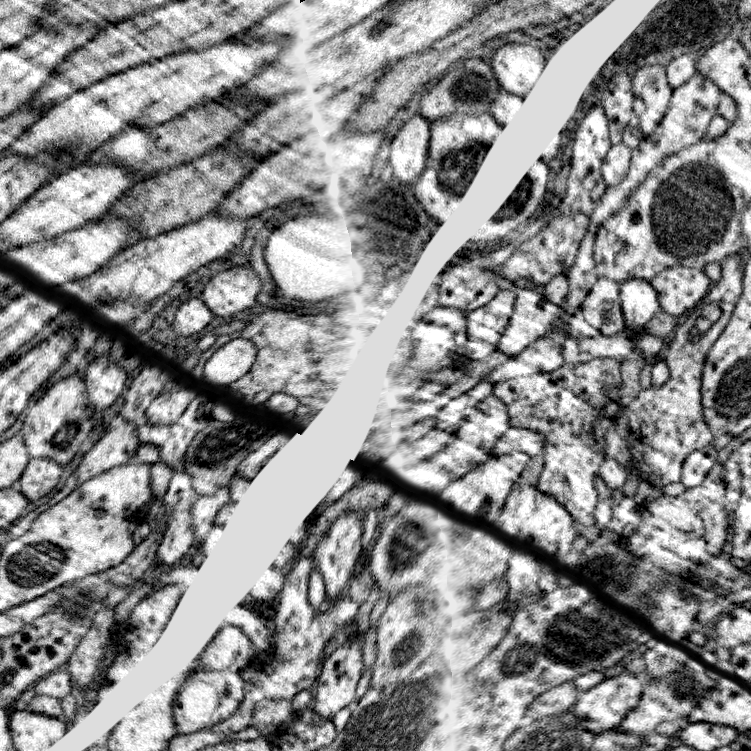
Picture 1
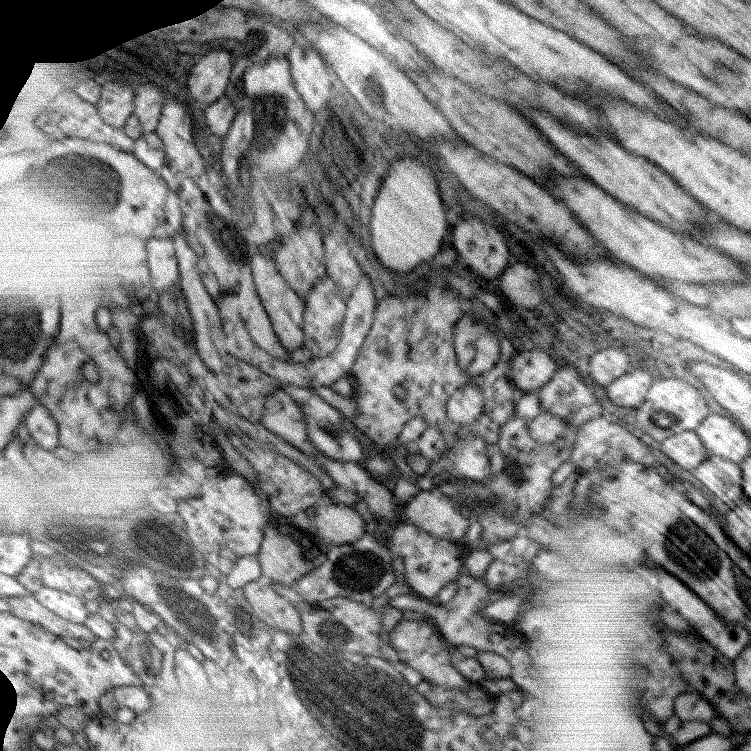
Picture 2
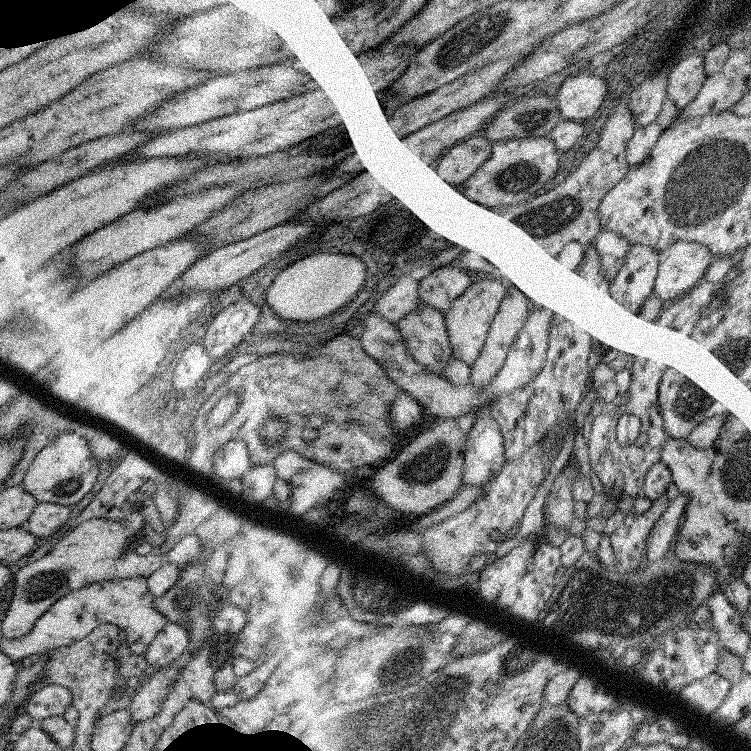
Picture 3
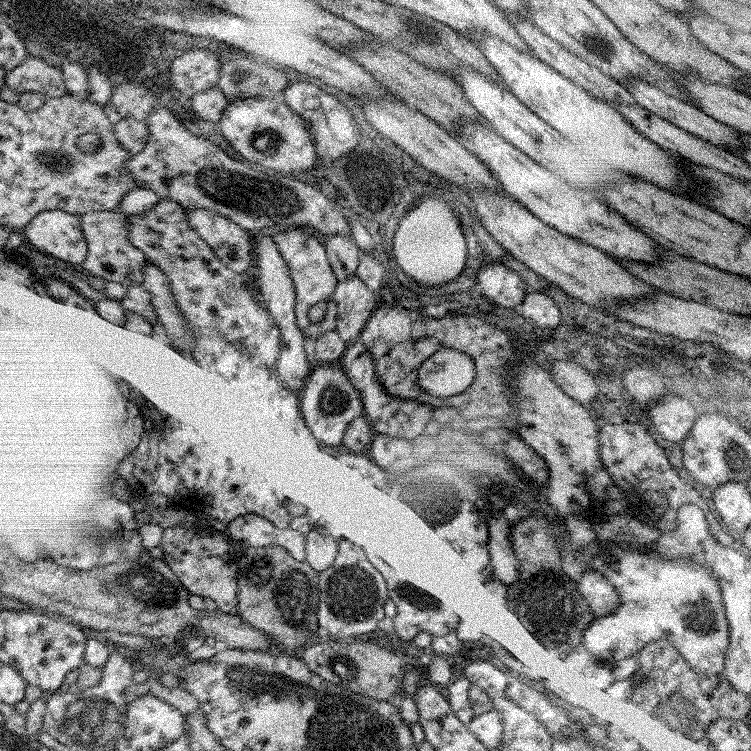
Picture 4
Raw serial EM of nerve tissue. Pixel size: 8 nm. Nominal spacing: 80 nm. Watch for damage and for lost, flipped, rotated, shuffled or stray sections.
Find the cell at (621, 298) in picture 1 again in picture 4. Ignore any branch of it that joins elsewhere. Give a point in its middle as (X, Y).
(115, 260)

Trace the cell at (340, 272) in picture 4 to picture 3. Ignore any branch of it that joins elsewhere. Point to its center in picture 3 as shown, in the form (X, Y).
(437, 291)

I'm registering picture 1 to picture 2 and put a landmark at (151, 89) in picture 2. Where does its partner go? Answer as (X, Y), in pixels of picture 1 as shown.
(615, 93)

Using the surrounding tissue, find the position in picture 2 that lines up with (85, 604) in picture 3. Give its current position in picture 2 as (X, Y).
(656, 584)

